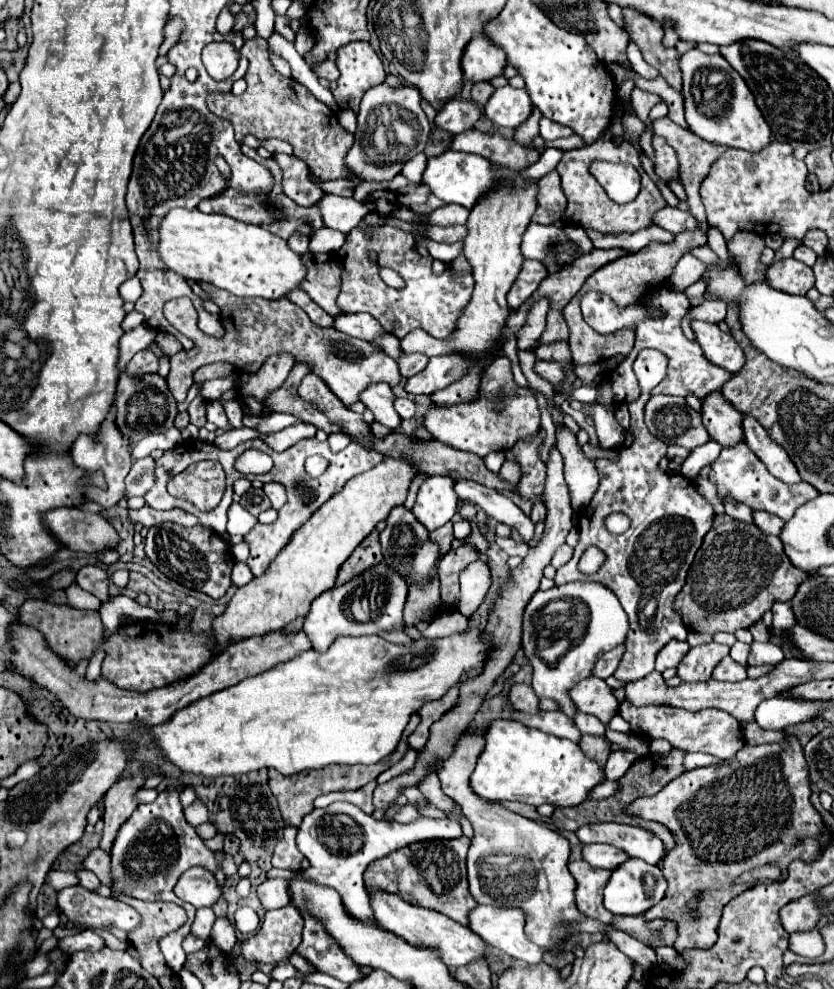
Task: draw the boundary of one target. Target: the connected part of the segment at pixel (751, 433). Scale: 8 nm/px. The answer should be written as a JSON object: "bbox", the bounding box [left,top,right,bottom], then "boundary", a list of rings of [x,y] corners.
{"bbox":[742,414,800,484],"boundary":[[[752,414],[742,416],[742,432],[748,448],[766,464],[772,476],[786,484],[800,482],[798,470],[786,450],[780,444],[772,442],[772,438],[768,438],[768,430],[764,430],[764,426],[760,426],[760,422],[752,418]]]}

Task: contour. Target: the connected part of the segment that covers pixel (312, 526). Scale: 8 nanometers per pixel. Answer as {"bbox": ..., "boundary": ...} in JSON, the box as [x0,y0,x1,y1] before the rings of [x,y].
{"bbox":[212,456,416,648],"boundary":[[[384,456],[376,468],[346,482],[344,490],[324,502],[310,516],[310,520],[296,530],[288,546],[278,554],[266,574],[238,588],[226,612],[214,618],[212,630],[220,648],[224,648],[232,638],[264,636],[280,630],[298,616],[306,616],[312,600],[334,586],[338,568],[352,554],[352,550],[374,530],[380,520],[386,520],[394,506],[404,504],[414,476],[416,470],[404,460]]]}

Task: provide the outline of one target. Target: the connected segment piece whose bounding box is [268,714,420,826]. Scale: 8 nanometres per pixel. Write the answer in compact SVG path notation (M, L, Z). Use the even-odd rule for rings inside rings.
M412 714L412 718L410 718L408 726L404 728L402 740L398 742L396 750L394 750L388 758L384 758L384 760L380 760L380 762L376 762L376 764L370 764L370 766L360 766L360 764L358 764L358 766L338 766L338 764L332 764L332 766L322 768L322 770L306 770L306 772L292 774L292 776L282 776L282 774L276 772L274 768L270 768L270 770L268 770L268 784L270 784L272 794L274 794L276 800L278 800L278 808L280 808L280 812L282 812L284 822L290 824L290 826L300 826L302 818L312 810L312 802L314 802L316 796L328 794L328 792L336 792L336 790L356 790L356 788L362 788L366 782L374 780L380 772L388 770L388 768L390 768L392 764L396 764L396 762L404 756L404 752L408 750L408 736L414 732L414 728L418 726L418 722L420 722L420 716L418 716L418 714Z

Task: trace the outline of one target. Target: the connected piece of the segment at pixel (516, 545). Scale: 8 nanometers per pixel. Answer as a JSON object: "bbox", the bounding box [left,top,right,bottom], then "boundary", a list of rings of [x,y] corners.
{"bbox":[496,538,528,558],"boundary":[[[496,538],[496,544],[508,554],[508,556],[520,556],[524,558],[528,554],[528,544],[526,542],[516,542],[512,538]]]}

